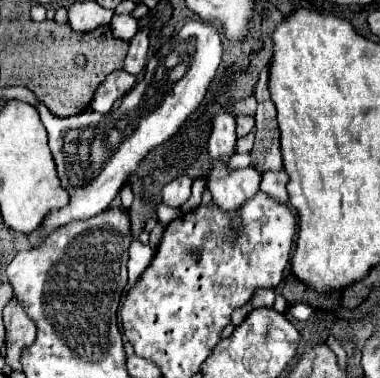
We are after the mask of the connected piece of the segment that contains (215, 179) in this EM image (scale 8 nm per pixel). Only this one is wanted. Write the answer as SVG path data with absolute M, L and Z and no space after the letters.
M213 162L213 168L209 172L209 190L213 204L223 212L237 212L259 192L259 182L261 174L251 166L227 172L227 162Z

